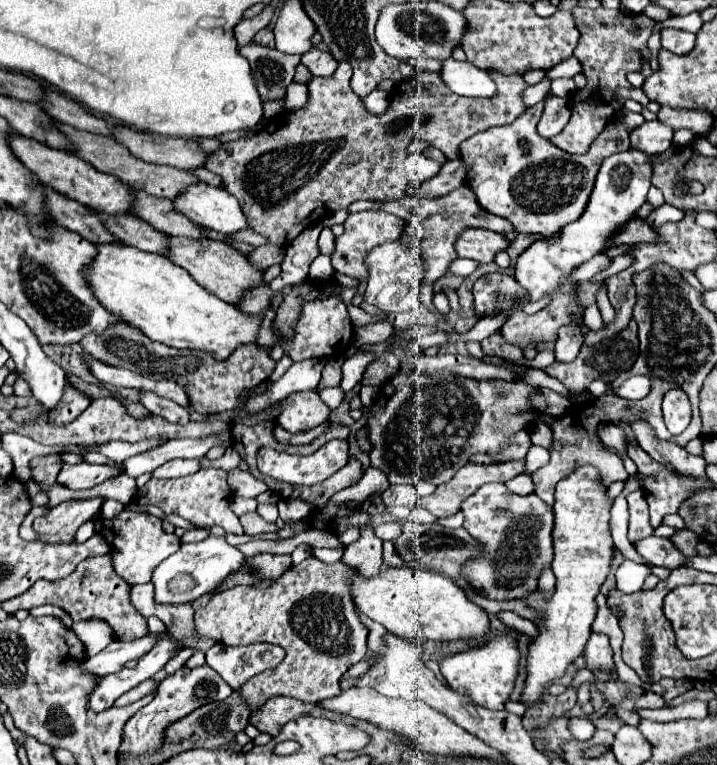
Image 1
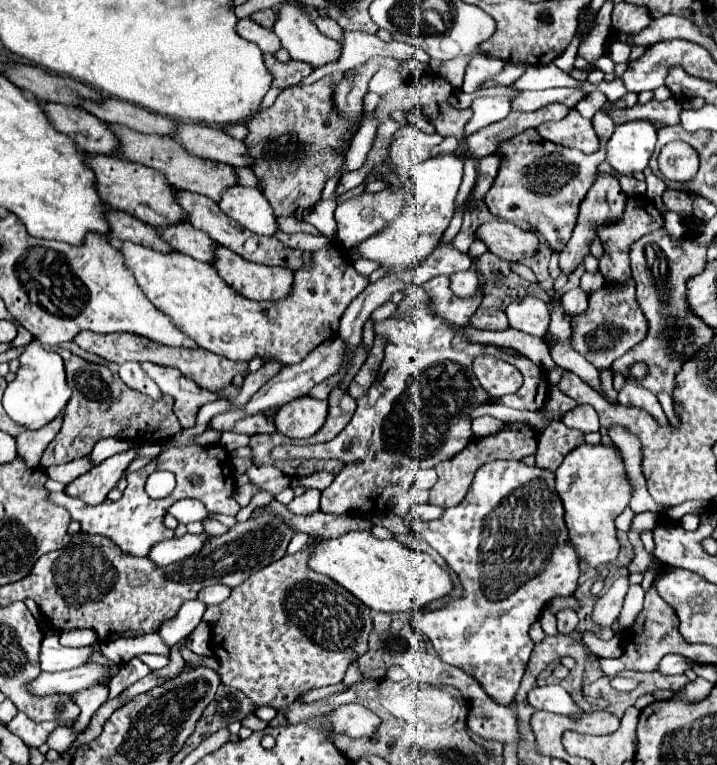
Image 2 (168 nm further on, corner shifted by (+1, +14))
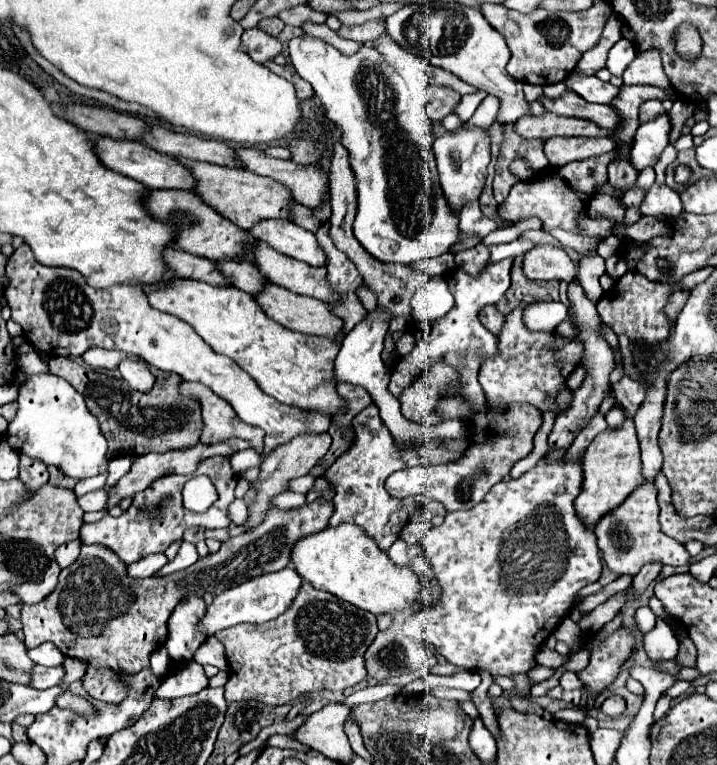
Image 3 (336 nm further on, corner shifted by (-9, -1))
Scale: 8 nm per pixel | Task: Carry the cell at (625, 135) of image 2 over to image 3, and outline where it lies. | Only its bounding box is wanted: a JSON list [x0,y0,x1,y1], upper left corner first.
[629,112,671,172]

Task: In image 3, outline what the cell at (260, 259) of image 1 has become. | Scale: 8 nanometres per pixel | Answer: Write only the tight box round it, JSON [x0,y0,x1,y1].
[411,276,453,323]

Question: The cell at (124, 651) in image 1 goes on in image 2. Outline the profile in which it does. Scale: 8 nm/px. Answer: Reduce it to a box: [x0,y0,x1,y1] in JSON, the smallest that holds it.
[39,633,93,671]

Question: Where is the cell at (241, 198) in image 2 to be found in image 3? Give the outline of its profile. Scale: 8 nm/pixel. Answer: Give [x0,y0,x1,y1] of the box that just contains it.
[249,218,325,266]

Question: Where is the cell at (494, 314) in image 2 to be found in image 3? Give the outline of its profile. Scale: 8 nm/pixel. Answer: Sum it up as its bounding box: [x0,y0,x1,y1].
[481,306,505,334]

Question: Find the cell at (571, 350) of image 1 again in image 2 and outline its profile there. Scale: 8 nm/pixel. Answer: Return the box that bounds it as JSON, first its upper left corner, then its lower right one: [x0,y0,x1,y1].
[561,287,587,317]

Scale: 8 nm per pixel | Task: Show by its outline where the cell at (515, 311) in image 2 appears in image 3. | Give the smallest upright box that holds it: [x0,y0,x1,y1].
[523,302,567,334]

